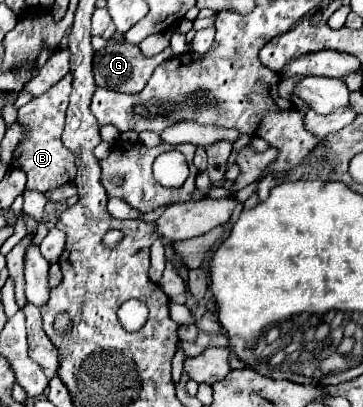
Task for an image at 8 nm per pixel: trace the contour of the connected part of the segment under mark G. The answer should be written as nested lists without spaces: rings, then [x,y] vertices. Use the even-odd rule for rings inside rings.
[[[109,39],[109,45],[95,51],[95,57],[93,57],[95,83],[99,87],[107,87],[107,89],[113,89],[113,91],[119,91],[119,93],[137,93],[145,87],[151,73],[169,57],[173,57],[171,49],[165,49],[163,53],[159,53],[155,57],[143,57],[137,45],[129,45],[127,41],[115,43],[113,39]]]

